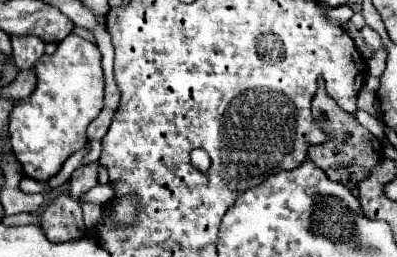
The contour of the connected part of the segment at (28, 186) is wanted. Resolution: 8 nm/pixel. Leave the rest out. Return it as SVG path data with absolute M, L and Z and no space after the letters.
M24 176L24 178L20 180L20 190L22 190L22 192L28 192L28 194L34 194L34 192L44 192L46 186L44 186L42 182L38 182L38 180L32 180L32 178Z

